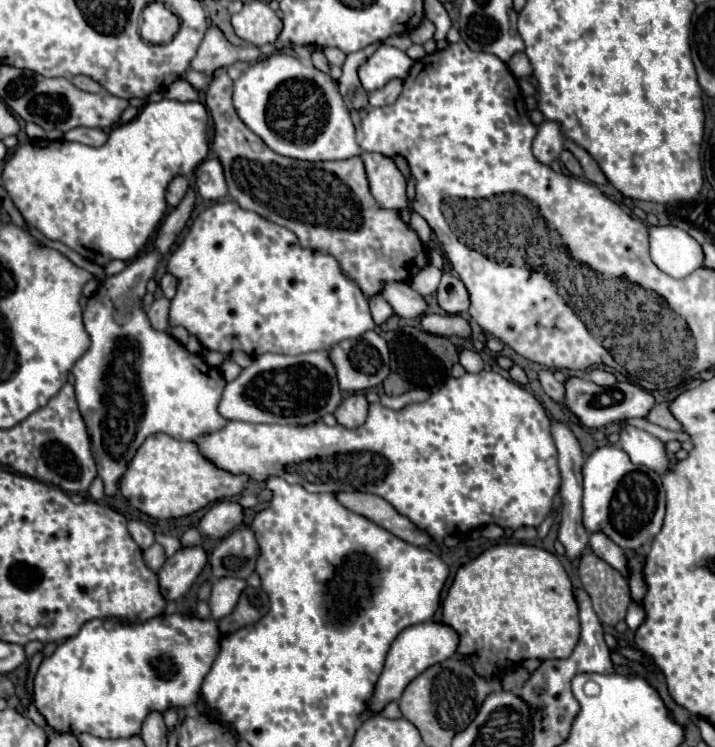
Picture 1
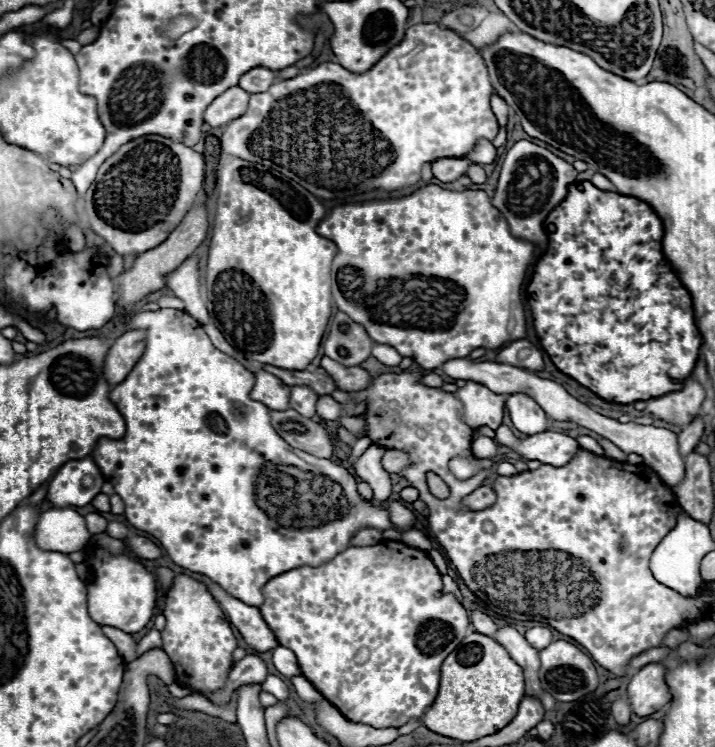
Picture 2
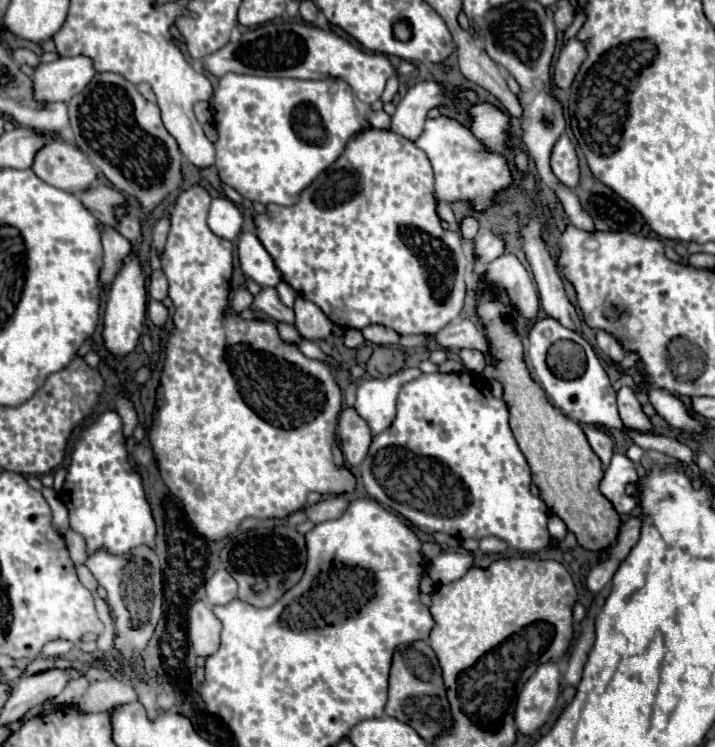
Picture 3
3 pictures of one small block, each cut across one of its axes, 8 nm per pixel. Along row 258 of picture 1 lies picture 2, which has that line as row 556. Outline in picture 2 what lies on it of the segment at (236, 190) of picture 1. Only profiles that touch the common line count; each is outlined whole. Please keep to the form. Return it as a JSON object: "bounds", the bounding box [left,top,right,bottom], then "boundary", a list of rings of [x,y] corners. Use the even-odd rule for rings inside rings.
{"bounds":[260,542,468,728],"boundary":[[[384,542],[384,544],[376,544],[376,546],[348,546],[334,560],[330,560],[322,566],[316,566],[316,568],[300,566],[300,568],[288,570],[288,572],[272,578],[262,590],[264,592],[264,604],[260,606],[260,612],[266,620],[266,624],[270,626],[270,630],[274,632],[276,640],[280,642],[280,646],[286,646],[286,648],[294,650],[304,678],[308,678],[316,686],[316,690],[328,702],[332,702],[348,720],[360,722],[360,724],[370,724],[374,728],[400,728],[400,726],[408,724],[410,720],[420,720],[424,716],[424,712],[434,704],[436,694],[438,694],[440,666],[442,666],[444,658],[450,652],[454,652],[466,636],[468,614],[466,614],[464,606],[456,600],[454,594],[436,596],[436,592],[442,592],[442,590],[444,590],[442,574],[432,564],[432,560],[426,552],[410,548],[404,542],[390,542],[390,544]]]}

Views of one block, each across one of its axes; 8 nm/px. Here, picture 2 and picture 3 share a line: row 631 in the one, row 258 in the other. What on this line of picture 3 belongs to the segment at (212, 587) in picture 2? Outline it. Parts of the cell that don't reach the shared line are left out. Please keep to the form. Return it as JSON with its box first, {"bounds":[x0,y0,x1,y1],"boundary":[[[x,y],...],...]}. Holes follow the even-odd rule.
{"bounds":[238,232,282,286],"boundary":[[[244,232],[238,238],[238,260],[242,274],[260,286],[276,286],[282,280],[270,254],[262,244],[258,244],[256,234],[252,232]]]}

